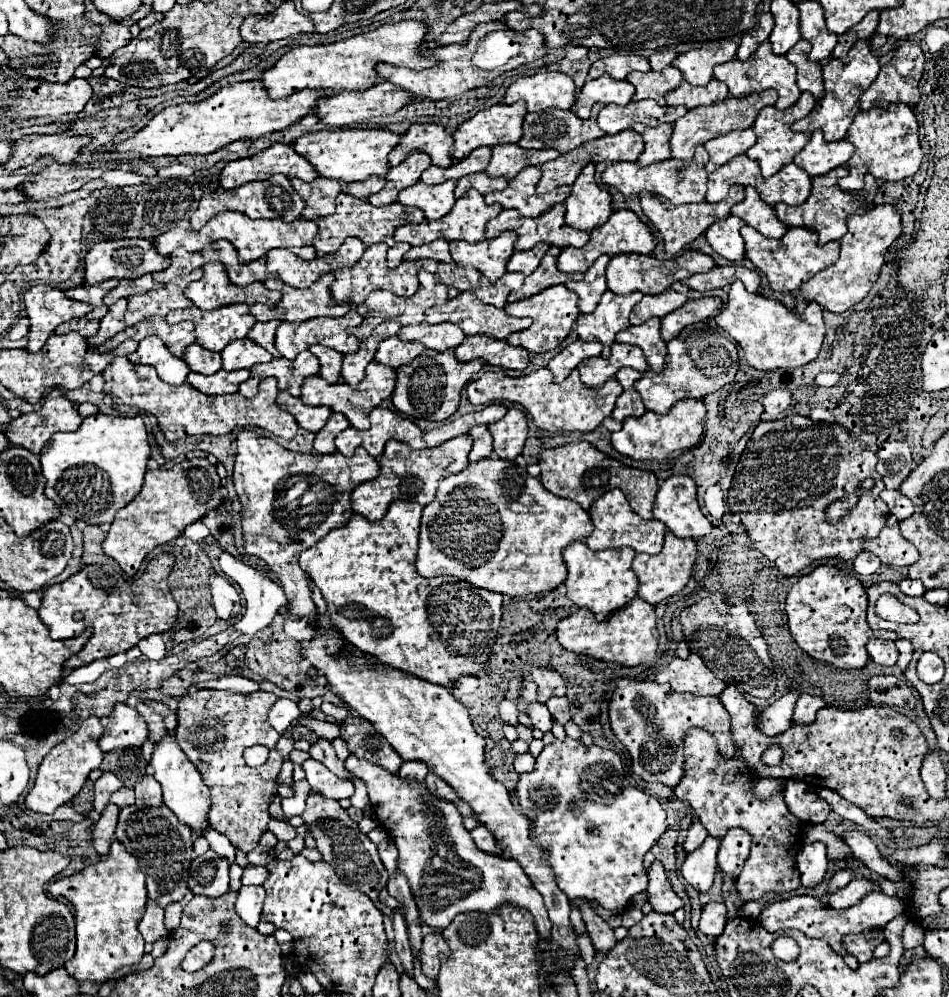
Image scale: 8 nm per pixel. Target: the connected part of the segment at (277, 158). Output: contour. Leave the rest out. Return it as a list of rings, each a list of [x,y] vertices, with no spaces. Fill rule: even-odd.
[[[273,143],[271,147],[259,151],[253,157],[231,161],[223,167],[219,183],[223,189],[235,189],[247,181],[261,181],[267,175],[287,175],[289,179],[299,177],[303,181],[313,181],[319,177],[307,159],[293,151],[285,143]]]

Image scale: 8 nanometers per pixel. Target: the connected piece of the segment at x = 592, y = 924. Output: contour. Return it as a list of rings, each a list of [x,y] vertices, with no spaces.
[[[583,901],[581,903],[581,915],[583,915],[583,921],[587,925],[587,931],[591,935],[591,941],[593,941],[593,947],[597,951],[601,951],[603,955],[617,943],[615,935],[613,935],[613,929],[609,927],[609,923],[605,919],[601,919],[595,909],[591,907],[589,901]]]

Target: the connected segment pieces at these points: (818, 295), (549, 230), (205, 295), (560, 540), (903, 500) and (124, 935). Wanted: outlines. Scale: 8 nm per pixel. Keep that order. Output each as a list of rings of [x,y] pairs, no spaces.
[[[877,205],[863,215],[849,215],[847,229],[849,231],[841,239],[841,253],[837,263],[815,273],[803,287],[799,287],[795,295],[795,313],[799,317],[803,317],[803,311],[811,301],[817,301],[823,309],[833,313],[843,313],[855,303],[859,303],[869,293],[871,285],[877,281],[879,269],[885,263],[887,249],[901,235],[901,217],[895,207]]]
[[[563,203],[559,205],[553,205],[549,211],[541,213],[539,217],[521,217],[517,209],[503,209],[497,217],[493,217],[489,223],[487,223],[487,231],[485,231],[485,237],[487,239],[493,239],[497,237],[501,231],[507,231],[507,229],[513,229],[517,233],[517,241],[515,241],[515,249],[517,251],[523,251],[523,249],[531,249],[535,247],[537,243],[545,241],[545,243],[551,243],[555,247],[583,247],[587,241],[589,241],[589,233],[587,231],[579,231],[579,229],[573,229],[569,225],[565,225],[563,221]]]
[[[205,263],[203,277],[189,283],[185,295],[199,309],[217,309],[229,303],[265,303],[273,307],[279,301],[279,291],[269,291],[263,283],[251,283],[247,287],[237,287],[229,281],[225,267],[221,263]]]
[[[485,457],[469,463],[461,473],[447,475],[439,481],[435,499],[423,507],[415,565],[423,577],[453,575],[475,587],[499,591],[511,597],[541,595],[561,585],[567,577],[563,549],[577,539],[585,539],[591,531],[593,521],[581,505],[555,497],[537,477],[521,473],[517,463],[499,457]]]
[[[883,489],[881,491],[881,499],[887,503],[891,515],[895,515],[899,521],[907,519],[913,513],[913,503],[903,493],[899,493],[899,491]]]
[[[121,841],[111,843],[109,855],[101,857],[95,865],[87,865],[75,875],[51,881],[47,891],[53,897],[65,897],[75,907],[77,923],[77,951],[71,961],[65,963],[67,973],[81,981],[107,981],[121,967],[139,963],[143,957],[143,937],[137,929],[147,903],[145,875],[131,853],[127,853]]]

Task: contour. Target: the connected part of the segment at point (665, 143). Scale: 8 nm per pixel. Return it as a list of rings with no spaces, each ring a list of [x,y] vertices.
[[[637,123],[633,127],[645,141],[645,149],[639,155],[637,163],[639,165],[651,165],[657,161],[665,161],[671,157],[671,149],[669,149],[669,137],[673,133],[673,127],[669,123],[663,123],[659,127],[647,127],[643,123]]]

